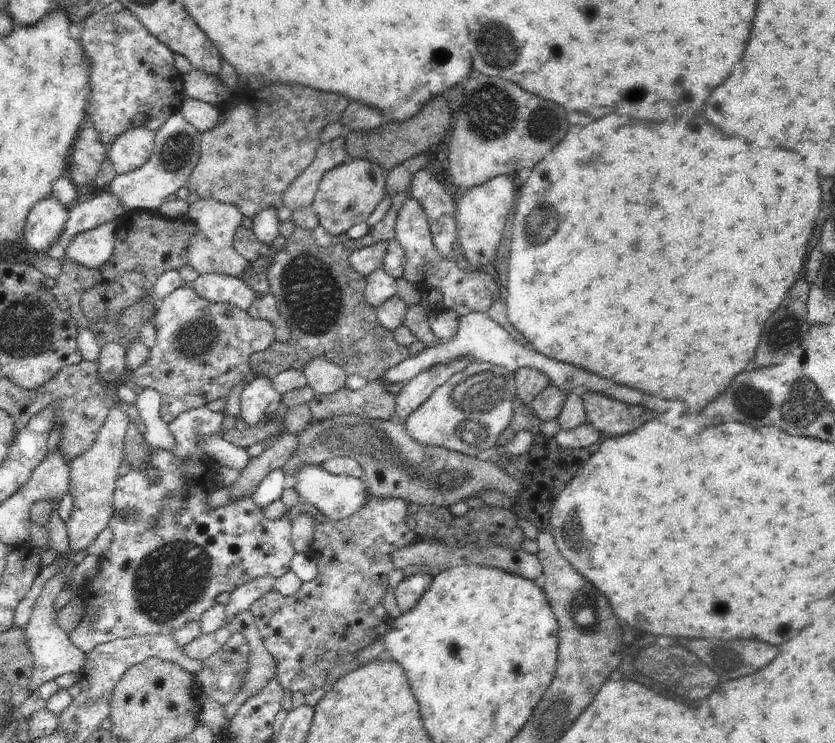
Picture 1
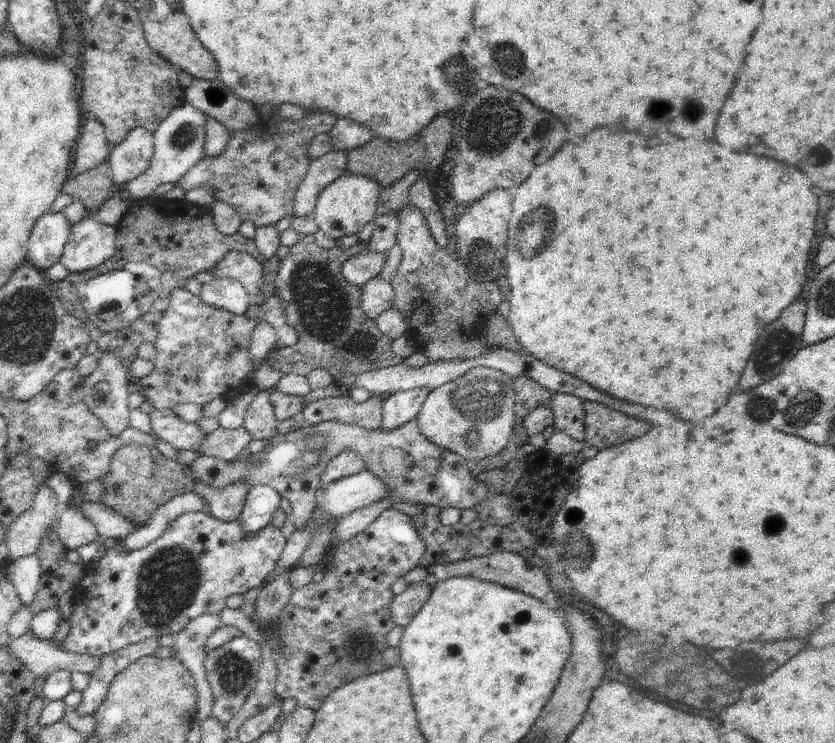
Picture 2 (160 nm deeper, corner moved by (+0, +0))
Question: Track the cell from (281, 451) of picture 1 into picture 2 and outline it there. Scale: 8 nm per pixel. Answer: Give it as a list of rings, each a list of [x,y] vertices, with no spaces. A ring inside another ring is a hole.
[[[196,480],[193,492],[208,501],[213,517],[223,522],[232,522],[242,514],[251,488],[242,482],[232,482],[230,486],[218,490]]]

